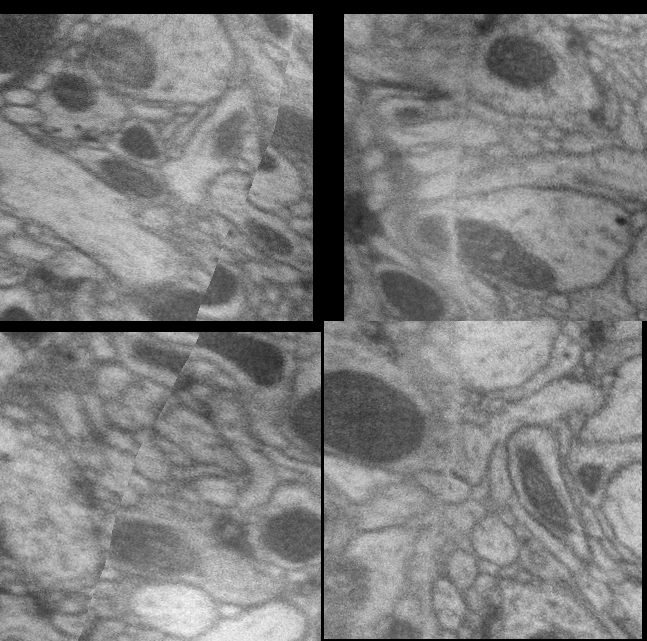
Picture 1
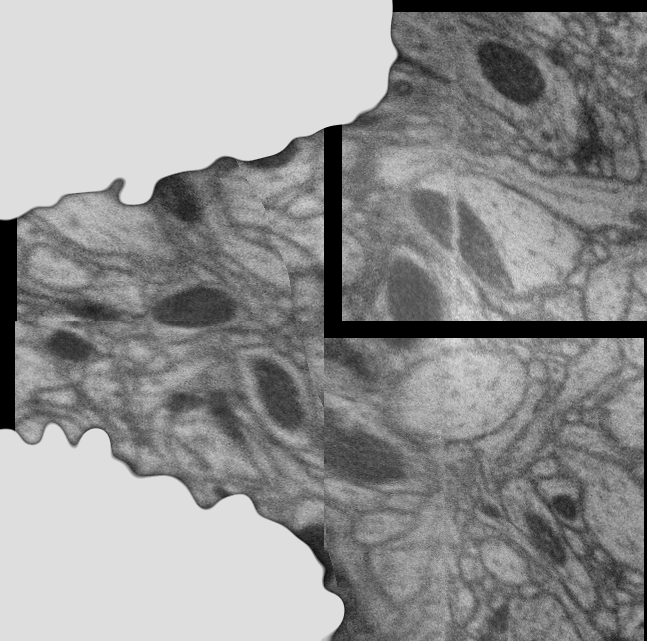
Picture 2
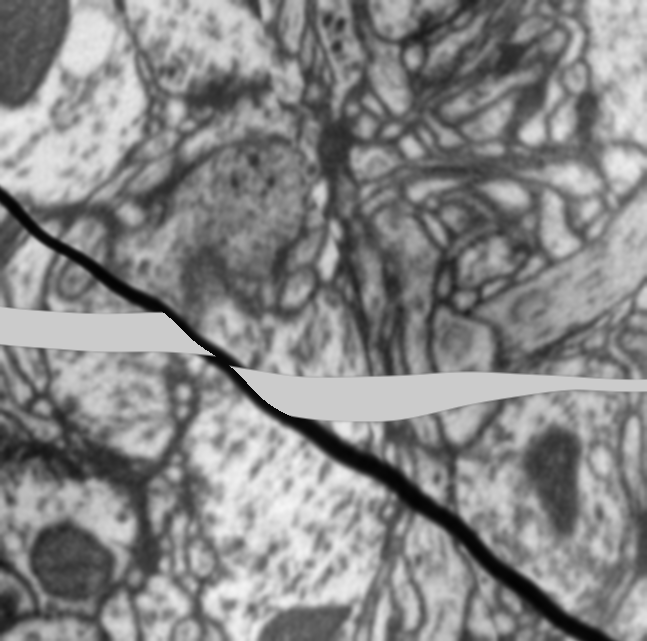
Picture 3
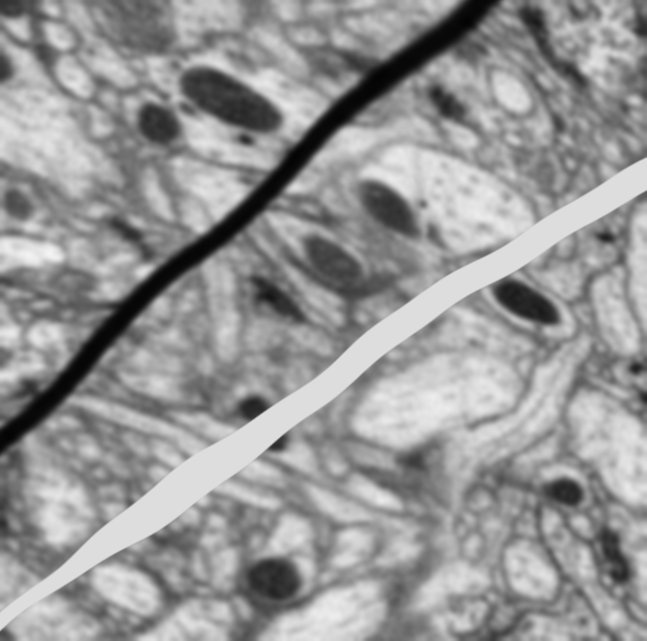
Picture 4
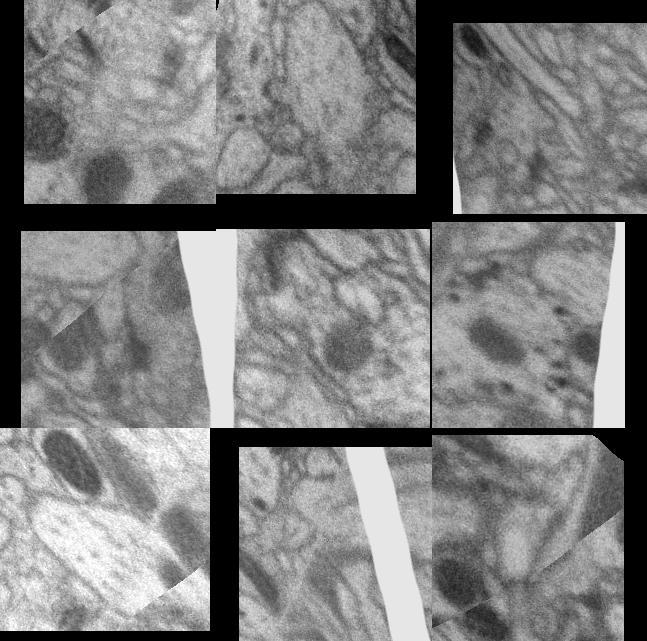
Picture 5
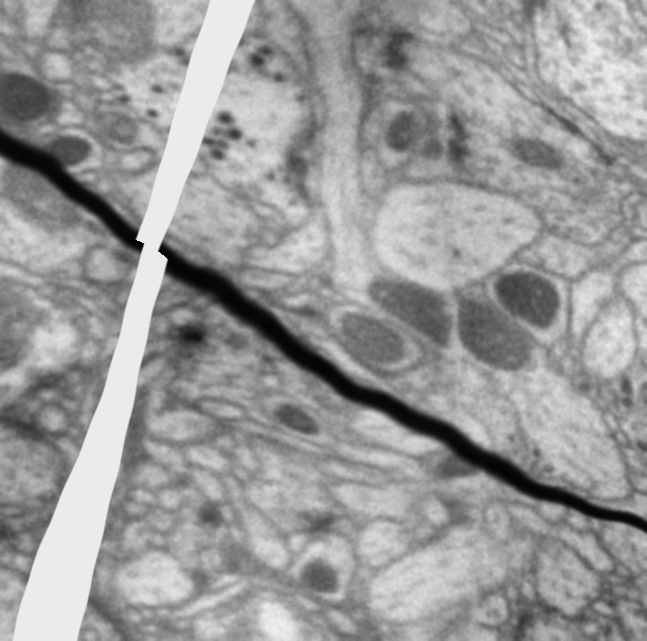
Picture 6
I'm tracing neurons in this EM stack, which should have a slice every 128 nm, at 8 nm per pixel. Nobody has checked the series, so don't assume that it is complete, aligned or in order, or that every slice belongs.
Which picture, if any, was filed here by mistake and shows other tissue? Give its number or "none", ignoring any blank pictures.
3

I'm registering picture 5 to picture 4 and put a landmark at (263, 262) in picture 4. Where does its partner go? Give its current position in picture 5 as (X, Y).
(135, 374)

